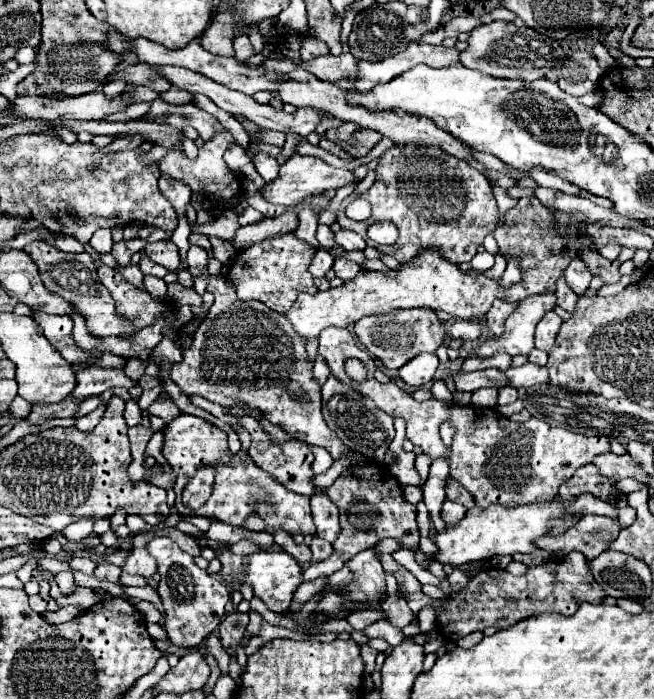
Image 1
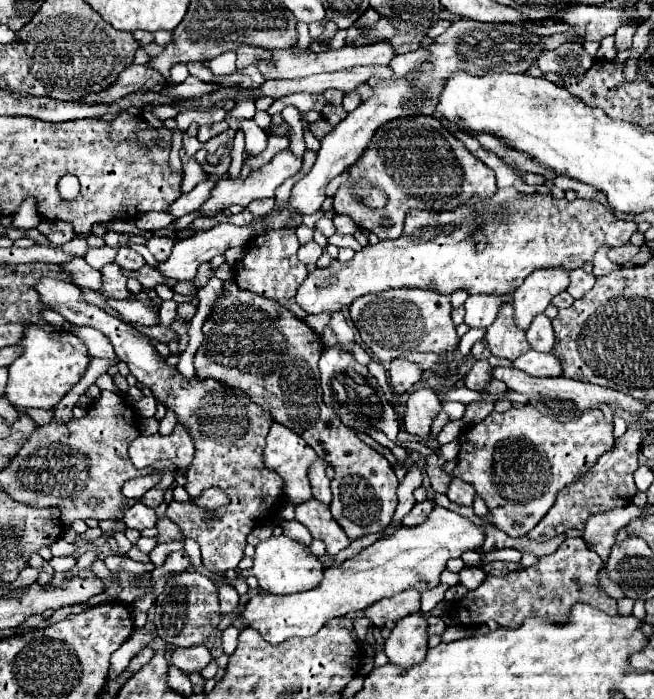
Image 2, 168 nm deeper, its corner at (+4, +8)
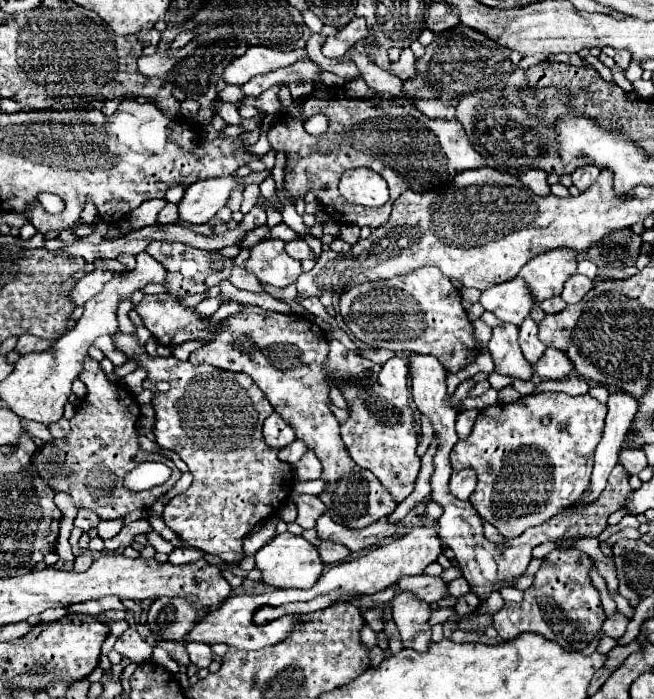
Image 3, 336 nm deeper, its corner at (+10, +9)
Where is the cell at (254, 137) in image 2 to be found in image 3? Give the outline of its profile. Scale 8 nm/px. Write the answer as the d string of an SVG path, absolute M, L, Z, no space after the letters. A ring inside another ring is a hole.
M217 100L217 108L215 108L215 112L217 112L227 124L235 124L235 126L241 124L241 118L239 118L239 112L237 112L237 106L235 106L235 104Z

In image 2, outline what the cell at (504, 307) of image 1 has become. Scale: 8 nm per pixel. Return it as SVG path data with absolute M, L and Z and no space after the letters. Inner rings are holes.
M505 303L503 309L499 309L499 315L493 321L493 325L487 327L485 341L487 341L487 347L491 349L493 355L505 357L509 361L517 359L519 355L523 355L531 349L531 345L525 339L525 333L513 325L511 303Z

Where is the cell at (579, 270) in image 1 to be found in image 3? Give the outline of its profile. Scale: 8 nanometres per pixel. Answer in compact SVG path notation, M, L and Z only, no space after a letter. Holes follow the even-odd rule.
M575 274L571 280L567 280L567 284L565 284L563 292L561 292L561 298L563 298L567 304L575 304L575 302L579 302L591 288L593 288L593 282L591 282L587 276Z

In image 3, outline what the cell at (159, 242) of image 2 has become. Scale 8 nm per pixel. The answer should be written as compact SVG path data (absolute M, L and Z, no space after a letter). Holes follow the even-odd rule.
M151 242L145 252L149 252L149 256L153 256L157 262L161 262L165 266L167 278L163 284L171 296L187 296L187 294L195 294L195 292L205 292L211 286L227 280L231 276L231 268L233 268L233 262L227 256L221 256L219 252L197 250L197 248L181 244L181 242ZM211 264L221 264L223 270L211 272Z

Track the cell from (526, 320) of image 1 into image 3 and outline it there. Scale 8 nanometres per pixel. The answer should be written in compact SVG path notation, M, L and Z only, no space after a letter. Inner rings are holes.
M549 250L537 254L521 268L521 278L529 284L535 302L559 296L563 284L577 272L577 252L575 250Z

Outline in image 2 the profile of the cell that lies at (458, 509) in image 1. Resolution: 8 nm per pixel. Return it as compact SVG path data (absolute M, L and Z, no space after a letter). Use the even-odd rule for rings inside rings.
M453 479L447 489L447 497L457 505L473 505L475 489L471 483L465 483L463 479Z

